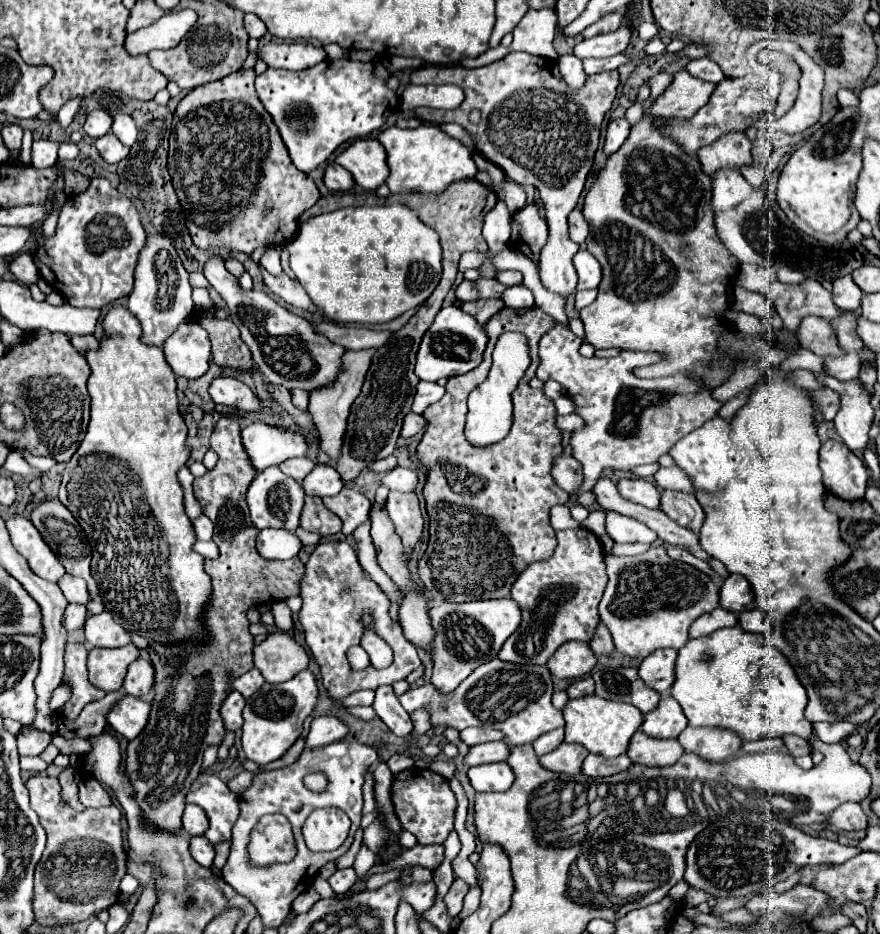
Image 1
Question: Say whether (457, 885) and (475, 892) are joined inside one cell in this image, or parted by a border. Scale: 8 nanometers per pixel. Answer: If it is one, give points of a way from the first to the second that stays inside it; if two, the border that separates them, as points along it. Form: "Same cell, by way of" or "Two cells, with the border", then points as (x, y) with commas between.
Two cells, with the border (458, 917), (459, 913), (463, 908), (464, 898), (471, 887)

